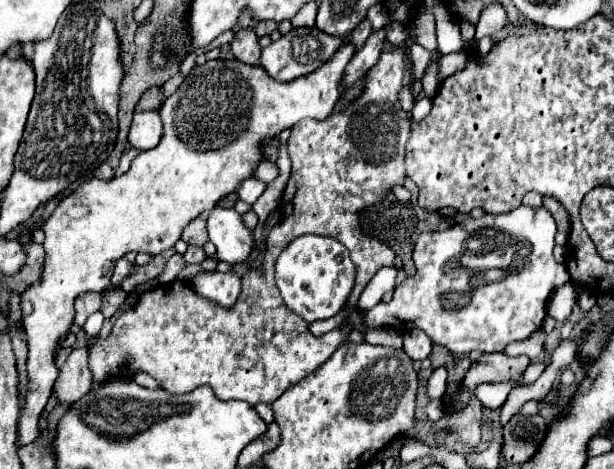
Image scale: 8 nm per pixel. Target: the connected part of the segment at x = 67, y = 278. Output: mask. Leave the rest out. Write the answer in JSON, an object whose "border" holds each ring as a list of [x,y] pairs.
{"border":[[[345,42],[343,48],[335,52],[335,60],[327,60],[327,64],[319,68],[319,72],[311,76],[301,76],[299,80],[291,80],[287,84],[279,84],[277,80],[271,80],[271,76],[267,76],[267,72],[261,66],[243,64],[239,60],[219,58],[219,60],[209,60],[205,66],[197,66],[179,86],[179,90],[173,92],[163,102],[159,114],[165,130],[161,142],[153,150],[139,152],[139,156],[131,162],[127,174],[115,176],[109,182],[93,178],[81,184],[73,194],[69,194],[59,202],[59,206],[53,210],[53,214],[47,218],[47,224],[43,226],[45,232],[43,274],[35,284],[31,284],[31,288],[27,288],[21,294],[23,330],[29,348],[29,358],[27,358],[29,382],[27,382],[25,406],[21,408],[19,424],[17,424],[17,446],[31,444],[39,434],[37,420],[39,414],[45,410],[45,404],[51,396],[53,382],[59,372],[55,366],[55,352],[63,336],[73,326],[73,318],[75,318],[73,300],[83,292],[105,292],[111,284],[109,280],[115,262],[123,258],[127,252],[147,252],[155,256],[175,246],[175,242],[181,238],[183,228],[193,218],[197,218],[201,212],[211,210],[215,204],[219,204],[221,198],[239,190],[239,184],[243,180],[253,176],[257,164],[263,160],[263,146],[267,140],[277,138],[285,128],[291,128],[303,118],[325,120],[333,112],[333,106],[341,96],[341,80],[353,54],[355,54],[355,46],[351,42]]]}

